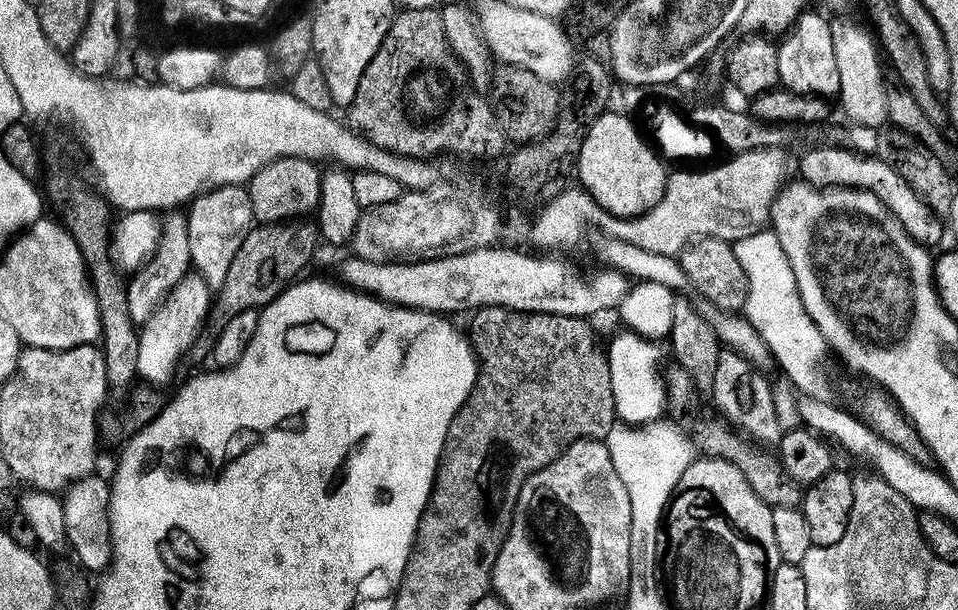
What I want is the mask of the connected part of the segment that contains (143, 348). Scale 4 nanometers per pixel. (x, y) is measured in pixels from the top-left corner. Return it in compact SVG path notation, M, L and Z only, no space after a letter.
M189 274L170 290L163 304L139 329L137 377L148 384L168 384L176 376L176 367L192 350L192 343L202 334L204 319L210 316L214 296L208 283L198 274Z

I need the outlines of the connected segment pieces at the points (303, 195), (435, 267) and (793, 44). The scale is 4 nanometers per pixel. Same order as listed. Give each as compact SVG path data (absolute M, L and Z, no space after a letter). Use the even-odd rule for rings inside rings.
M303 156L271 160L255 172L247 184L253 219L257 223L283 223L313 213L320 203L321 171Z
M489 246L486 248L475 248L473 251L466 251L460 254L451 254L448 257L432 257L429 260L401 262L392 261L390 263L374 263L366 259L358 259L355 256L349 256L340 266L339 279L347 286L355 288L357 291L365 292L371 296L377 296L380 300L393 304L396 307L418 309L424 312L434 312L437 314L453 314L452 312L475 311L478 308L486 308L488 306L498 306L499 308L513 308L519 312L545 312L546 314L562 314L563 316L583 316L585 318L596 318L599 312L608 312L619 309L622 298L626 298L630 287L629 277L623 273L616 271L615 268L609 266L601 267L601 272L596 272L587 280L582 273L576 268L571 268L564 260L556 260L552 264L551 255L536 254L540 256L527 256L527 251L521 250L519 247L505 246ZM552 264L552 272L543 272L540 268L548 268Z
M806 10L798 15L790 33L779 41L776 50L780 84L791 92L806 93L825 98L835 97L841 86L838 64L834 57L831 23L820 15Z

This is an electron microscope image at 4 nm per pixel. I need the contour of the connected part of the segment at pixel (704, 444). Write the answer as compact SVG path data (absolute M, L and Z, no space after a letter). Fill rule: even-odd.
M672 366L672 369L663 373L665 394L667 396L666 412L675 423L684 429L688 440L692 443L693 449L701 457L715 458L717 460L725 460L734 466L738 466L738 470L742 470L742 474L746 478L746 482L750 486L750 490L754 494L758 494L758 498L762 498L762 502L766 502L772 508L778 506L790 506L791 508L800 508L802 504L802 488L793 480L788 479L788 475L784 472L784 467L780 465L779 459L775 455L772 456L768 452L763 452L763 447L755 446L750 440L746 439L737 429L733 428L723 416L719 414L711 414L700 412L700 396L694 378L690 378L690 374L686 374L686 370L679 366Z

